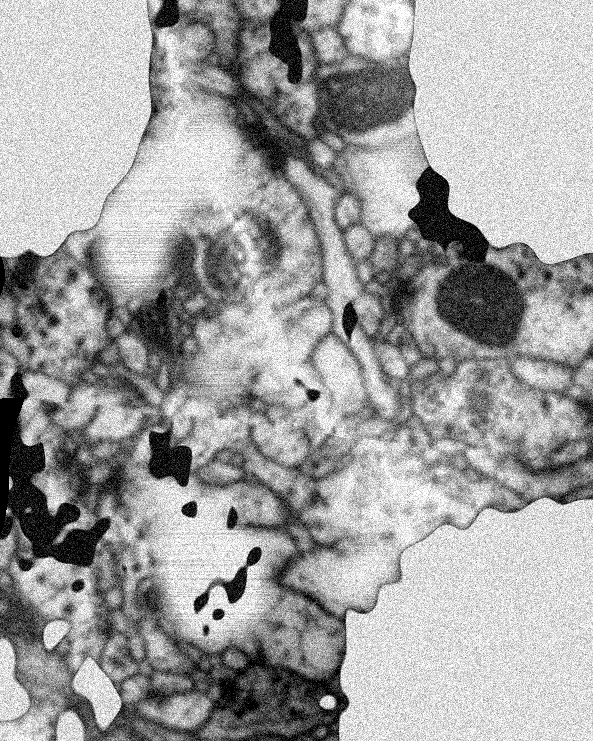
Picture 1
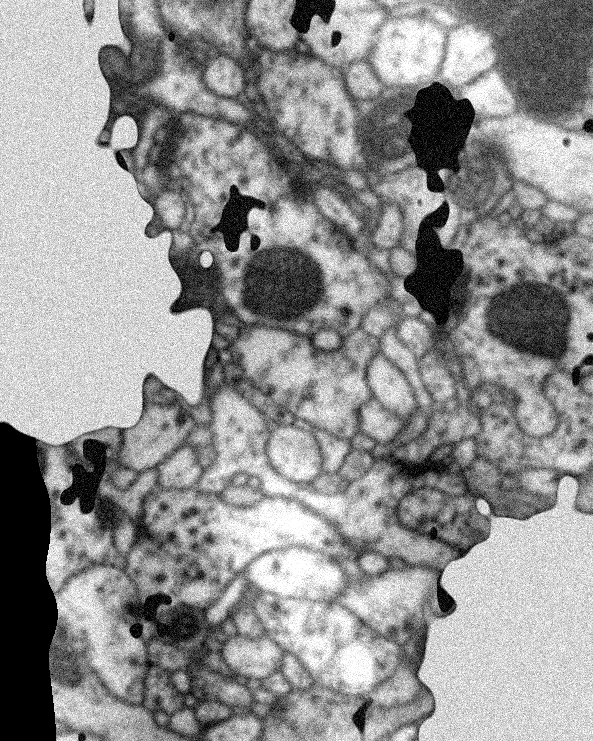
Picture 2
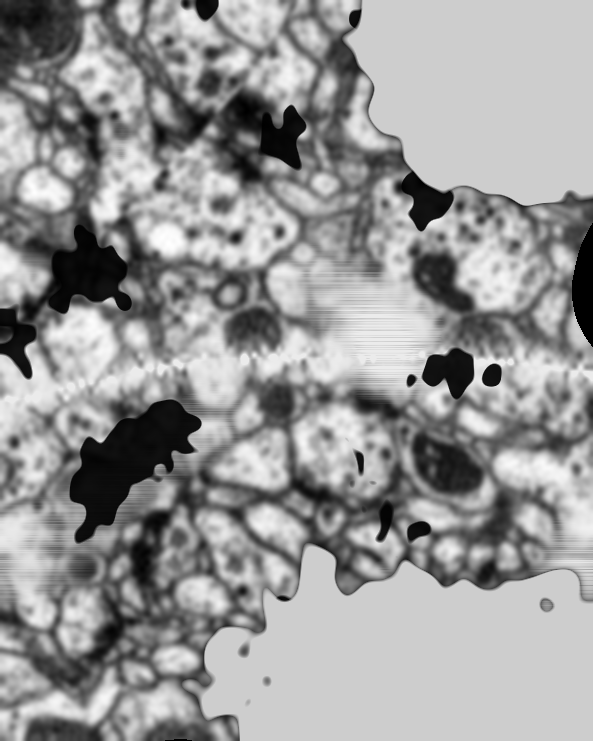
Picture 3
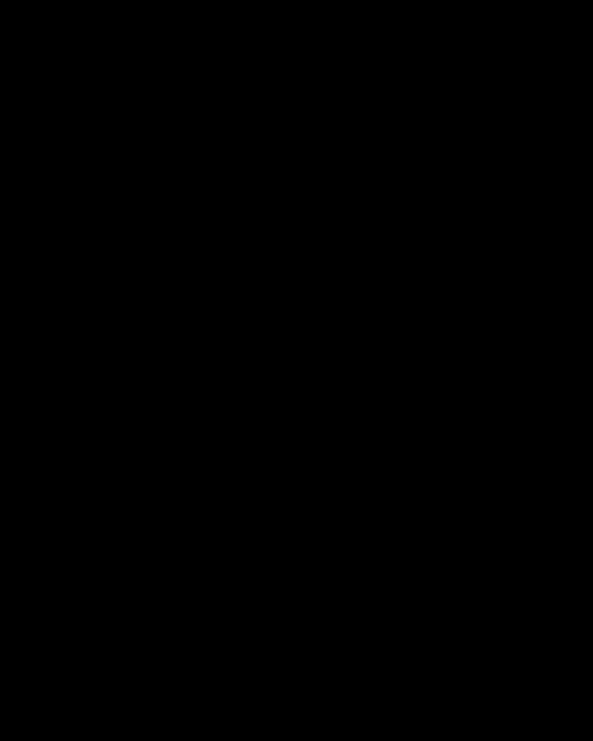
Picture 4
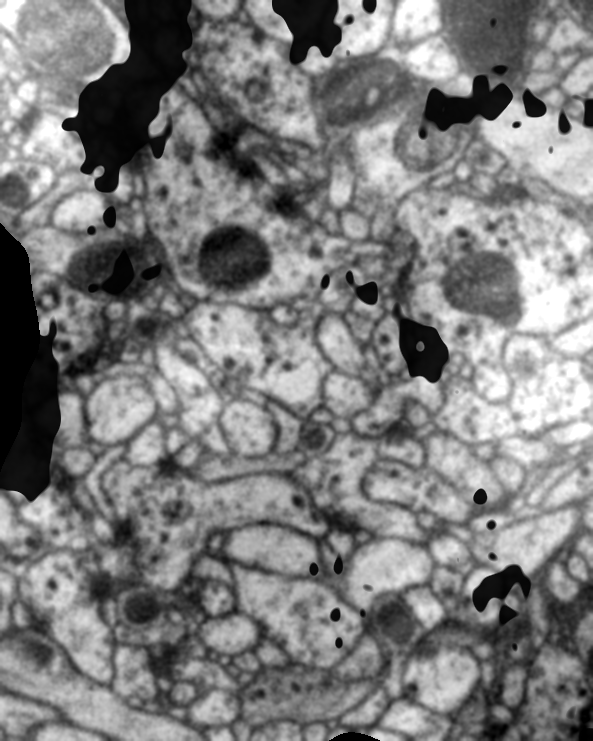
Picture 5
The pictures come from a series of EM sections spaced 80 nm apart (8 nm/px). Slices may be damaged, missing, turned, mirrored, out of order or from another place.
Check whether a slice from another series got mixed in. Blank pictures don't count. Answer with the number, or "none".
none

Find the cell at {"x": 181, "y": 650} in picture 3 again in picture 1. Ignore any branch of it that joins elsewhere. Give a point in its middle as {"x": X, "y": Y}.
{"x": 186, "y": 712}

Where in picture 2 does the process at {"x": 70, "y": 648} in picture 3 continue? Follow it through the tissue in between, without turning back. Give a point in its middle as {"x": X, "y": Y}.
{"x": 160, "y": 694}

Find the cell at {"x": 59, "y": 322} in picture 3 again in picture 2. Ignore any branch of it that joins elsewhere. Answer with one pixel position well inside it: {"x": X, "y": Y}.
{"x": 154, "y": 432}

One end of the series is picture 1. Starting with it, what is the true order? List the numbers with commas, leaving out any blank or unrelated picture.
1, 2, 5, 3

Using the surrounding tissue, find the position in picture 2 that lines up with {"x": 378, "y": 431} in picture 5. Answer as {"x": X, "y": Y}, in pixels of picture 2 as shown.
{"x": 419, "y": 462}

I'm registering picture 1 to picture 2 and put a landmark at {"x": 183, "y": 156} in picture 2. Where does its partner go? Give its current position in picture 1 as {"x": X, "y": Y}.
{"x": 162, "y": 124}

